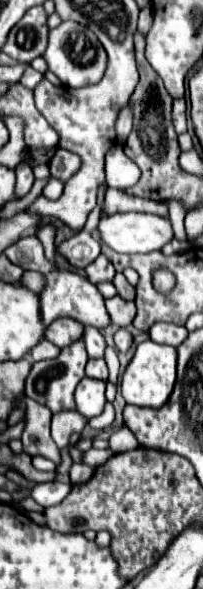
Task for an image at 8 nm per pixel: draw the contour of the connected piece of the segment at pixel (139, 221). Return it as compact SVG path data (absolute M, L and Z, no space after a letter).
M145 212L103 216L97 228L105 244L121 254L155 252L173 240L169 218Z

